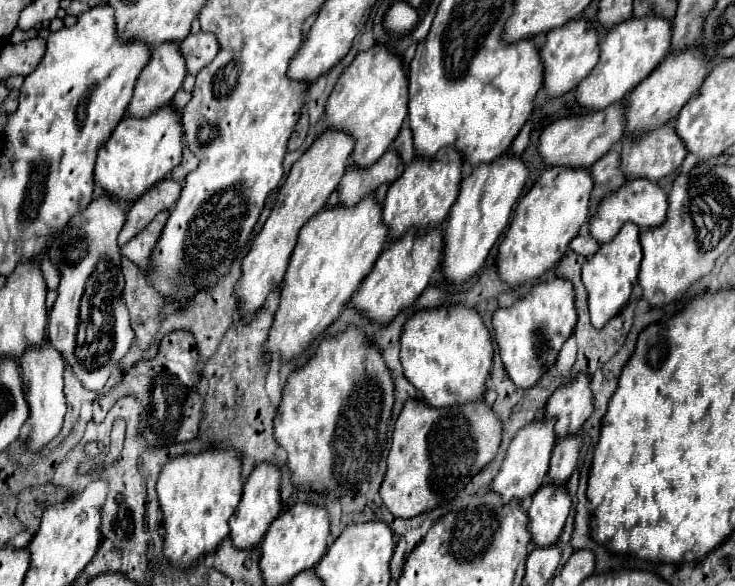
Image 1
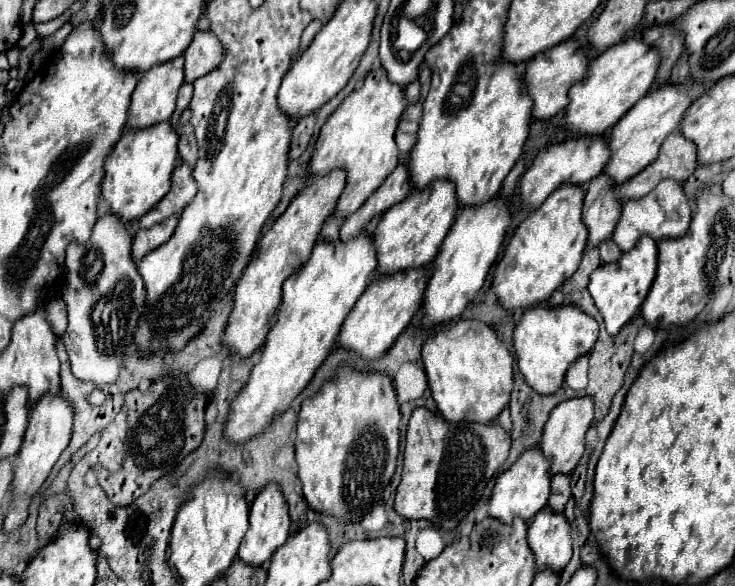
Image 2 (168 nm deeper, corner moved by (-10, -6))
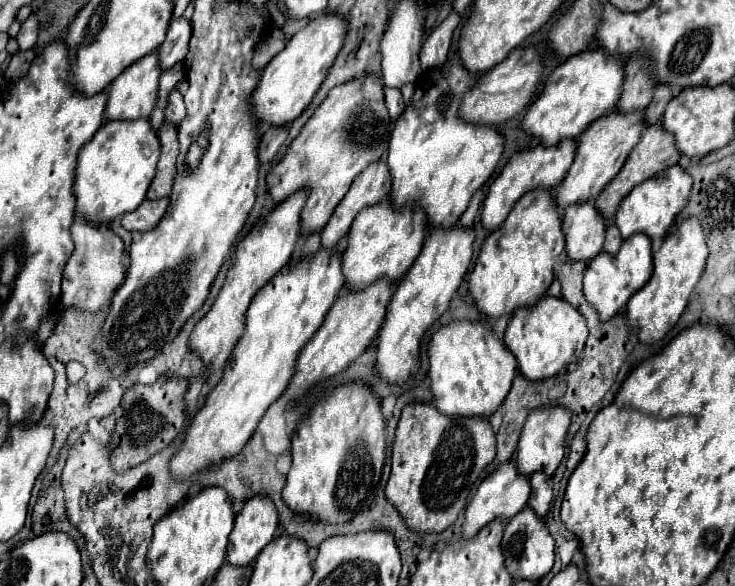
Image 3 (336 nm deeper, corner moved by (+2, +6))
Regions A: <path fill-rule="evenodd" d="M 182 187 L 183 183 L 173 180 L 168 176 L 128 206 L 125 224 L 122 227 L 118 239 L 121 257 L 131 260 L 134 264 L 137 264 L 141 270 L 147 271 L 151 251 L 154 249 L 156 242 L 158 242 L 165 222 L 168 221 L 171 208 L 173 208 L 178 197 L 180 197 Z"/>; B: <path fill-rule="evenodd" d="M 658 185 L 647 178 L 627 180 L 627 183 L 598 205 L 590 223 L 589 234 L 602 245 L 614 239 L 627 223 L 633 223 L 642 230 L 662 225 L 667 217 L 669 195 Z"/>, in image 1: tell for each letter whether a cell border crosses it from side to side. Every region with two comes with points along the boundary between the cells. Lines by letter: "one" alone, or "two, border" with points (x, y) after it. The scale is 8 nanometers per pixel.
A: two, border (169, 210), (163, 209), (160, 211), (120, 248)
B: one

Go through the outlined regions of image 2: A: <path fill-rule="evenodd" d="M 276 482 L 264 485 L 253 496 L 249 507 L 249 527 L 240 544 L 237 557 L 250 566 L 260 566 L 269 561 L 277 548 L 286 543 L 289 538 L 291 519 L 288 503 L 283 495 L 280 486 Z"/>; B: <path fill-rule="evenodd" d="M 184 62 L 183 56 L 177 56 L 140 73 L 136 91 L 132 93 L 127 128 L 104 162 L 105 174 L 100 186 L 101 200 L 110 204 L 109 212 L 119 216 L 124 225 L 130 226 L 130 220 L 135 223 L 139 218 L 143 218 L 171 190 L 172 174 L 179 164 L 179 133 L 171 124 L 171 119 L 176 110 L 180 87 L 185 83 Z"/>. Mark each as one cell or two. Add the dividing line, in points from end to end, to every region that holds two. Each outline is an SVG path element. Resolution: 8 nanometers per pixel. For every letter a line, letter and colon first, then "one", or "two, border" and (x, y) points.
A: one
B: two, border (170, 121), (159, 121), (143, 128), (127, 128)

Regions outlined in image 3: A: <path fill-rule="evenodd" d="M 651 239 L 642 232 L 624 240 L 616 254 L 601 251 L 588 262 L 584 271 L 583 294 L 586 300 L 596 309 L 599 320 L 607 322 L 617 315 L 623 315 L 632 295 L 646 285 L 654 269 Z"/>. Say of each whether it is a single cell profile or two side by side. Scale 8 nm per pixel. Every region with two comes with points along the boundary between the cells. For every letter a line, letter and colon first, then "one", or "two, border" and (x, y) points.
A: one

